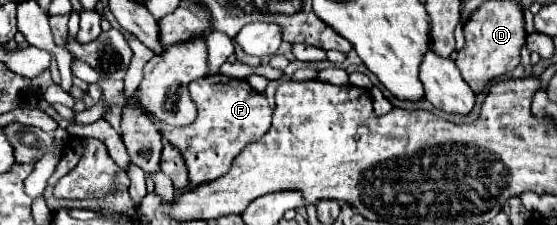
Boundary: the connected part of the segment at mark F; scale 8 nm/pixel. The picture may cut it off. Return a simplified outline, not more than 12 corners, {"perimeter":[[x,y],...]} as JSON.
{"perimeter":[[196,79],[194,123],[162,137],[190,185],[222,177],[268,131],[272,109],[244,79]]}

